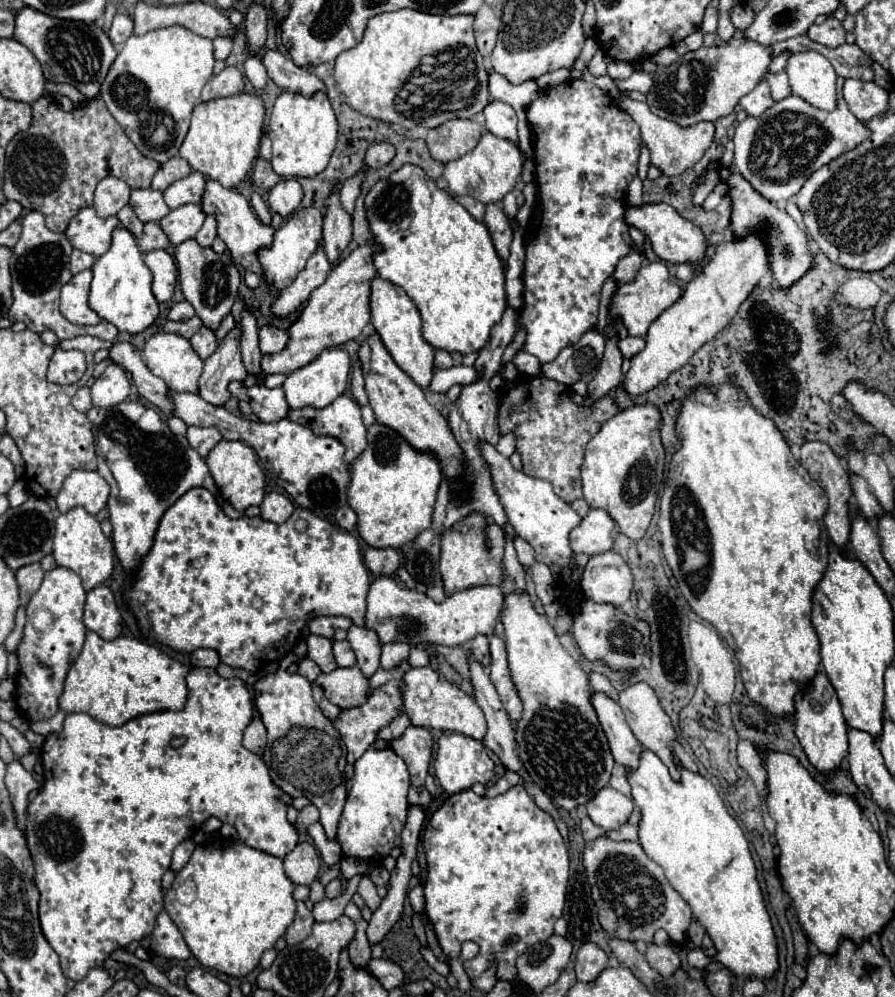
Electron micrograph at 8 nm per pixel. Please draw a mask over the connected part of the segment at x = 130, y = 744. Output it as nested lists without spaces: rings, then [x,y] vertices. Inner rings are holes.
[[[192,669],[186,677],[186,685],[188,685],[188,697],[186,697],[184,709],[180,709],[180,711],[162,709],[162,711],[146,713],[146,715],[130,719],[128,723],[124,723],[120,727],[108,727],[100,721],[94,721],[88,713],[70,713],[70,715],[66,715],[62,731],[50,733],[42,745],[44,785],[42,785],[40,793],[36,795],[36,799],[28,807],[24,835],[26,835],[26,843],[32,853],[32,861],[34,861],[34,869],[36,869],[34,883],[40,891],[40,927],[42,927],[42,933],[44,933],[46,941],[50,943],[50,947],[58,953],[60,967],[68,979],[74,979],[74,981],[84,979],[84,975],[92,967],[102,967],[102,963],[108,959],[108,955],[112,951],[124,949],[128,943],[140,941],[142,937],[148,937],[152,933],[152,927],[156,923],[156,915],[160,913],[162,903],[164,903],[160,883],[162,883],[162,875],[170,867],[172,851],[180,841],[192,837],[208,817],[218,817],[222,823],[236,827],[240,841],[244,841],[248,847],[260,849],[260,851],[270,853],[274,857],[284,857],[288,851],[292,851],[296,847],[296,843],[300,839],[298,829],[292,823],[288,823],[288,819],[286,819],[286,805],[280,801],[280,795],[284,791],[278,785],[274,785],[262,755],[256,755],[256,753],[242,747],[242,733],[254,717],[254,705],[252,705],[250,693],[246,691],[246,685],[240,679],[222,679],[216,673],[216,669]]]

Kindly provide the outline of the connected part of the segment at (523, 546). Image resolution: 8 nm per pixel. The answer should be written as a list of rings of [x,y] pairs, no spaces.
[[[514,537],[514,549],[518,553],[518,559],[520,563],[524,563],[526,567],[532,567],[536,563],[536,557],[534,557],[534,549],[520,537]]]

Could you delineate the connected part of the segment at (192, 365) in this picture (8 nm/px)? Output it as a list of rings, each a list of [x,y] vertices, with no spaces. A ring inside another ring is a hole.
[[[156,333],[154,337],[150,337],[146,341],[142,355],[144,355],[144,361],[146,361],[148,369],[154,375],[162,377],[172,391],[176,391],[176,393],[198,393],[200,391],[198,389],[198,379],[202,375],[204,363],[196,355],[196,351],[192,349],[188,339],[184,339],[176,333]]]

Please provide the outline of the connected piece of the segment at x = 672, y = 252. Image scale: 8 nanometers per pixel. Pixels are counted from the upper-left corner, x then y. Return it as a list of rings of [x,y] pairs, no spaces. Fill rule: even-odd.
[[[642,203],[638,207],[626,207],[624,211],[624,221],[636,229],[640,229],[652,243],[654,253],[668,261],[668,263],[698,263],[704,257],[704,249],[706,249],[706,239],[700,231],[700,227],[696,227],[692,221],[684,219],[672,205],[668,203]]]

